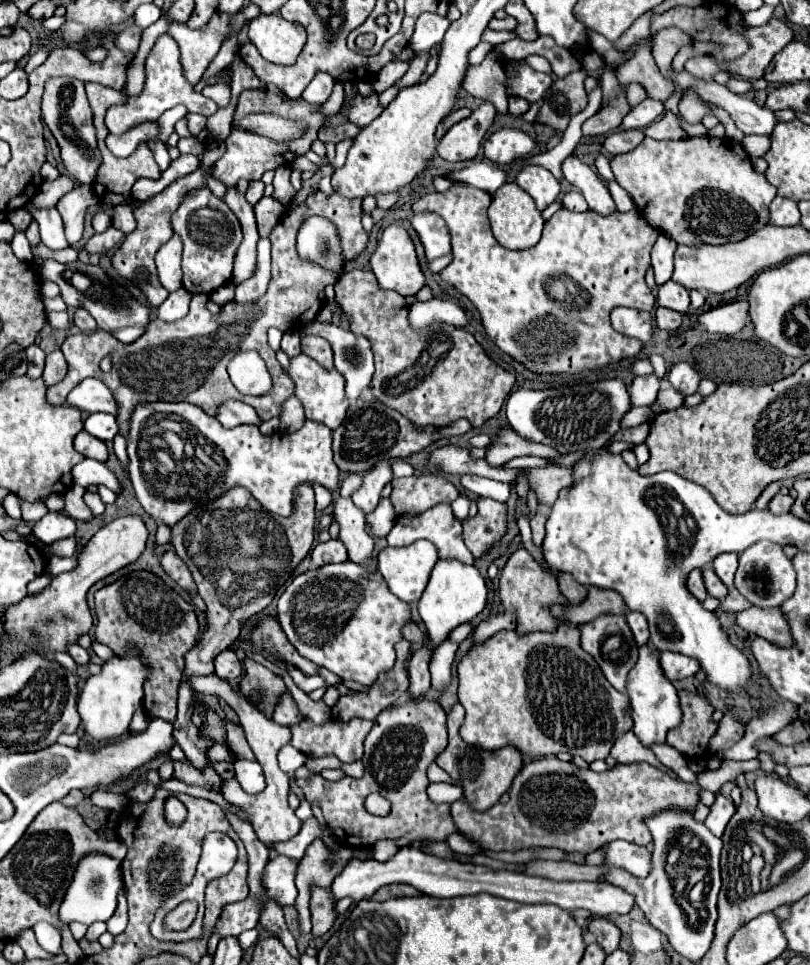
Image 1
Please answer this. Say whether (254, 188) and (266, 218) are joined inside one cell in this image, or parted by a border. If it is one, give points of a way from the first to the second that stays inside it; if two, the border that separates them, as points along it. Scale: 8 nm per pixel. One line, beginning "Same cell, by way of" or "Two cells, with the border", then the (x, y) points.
Two cells, with the border (253, 207), (260, 201), (260, 198), (262, 198), (262, 196), (264, 195)

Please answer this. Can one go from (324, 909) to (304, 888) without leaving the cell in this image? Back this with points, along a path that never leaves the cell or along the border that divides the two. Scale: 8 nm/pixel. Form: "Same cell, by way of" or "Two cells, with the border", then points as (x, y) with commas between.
Two cells, with the border (311, 932), (312, 921), (310, 912), (310, 900), (312, 895), (312, 888), (314, 886), (329, 888)

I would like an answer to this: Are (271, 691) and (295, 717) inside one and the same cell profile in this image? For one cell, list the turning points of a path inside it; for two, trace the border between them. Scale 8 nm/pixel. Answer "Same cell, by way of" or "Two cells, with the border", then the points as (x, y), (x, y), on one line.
Two cells, with the border (272, 719), (274, 710), (280, 701), (280, 696), (287, 691)

